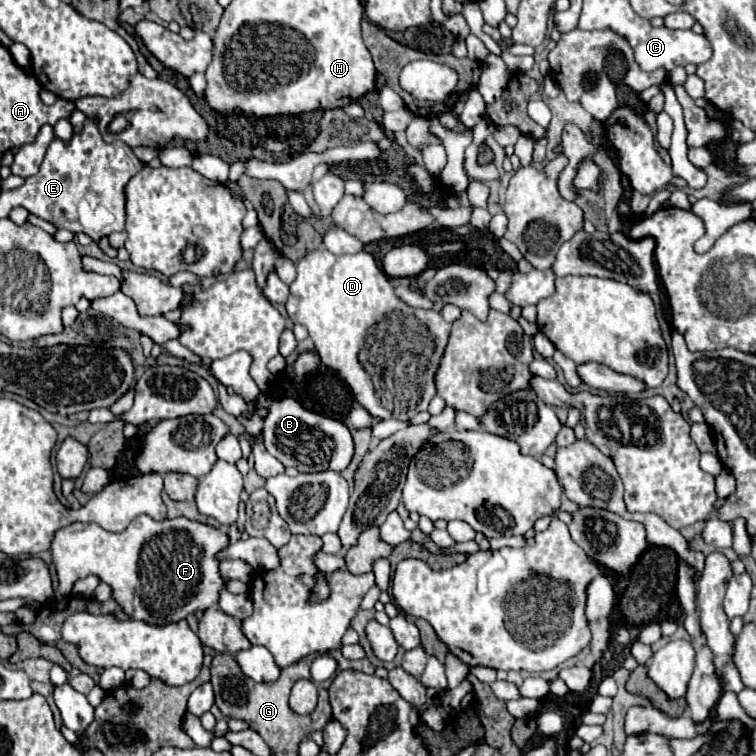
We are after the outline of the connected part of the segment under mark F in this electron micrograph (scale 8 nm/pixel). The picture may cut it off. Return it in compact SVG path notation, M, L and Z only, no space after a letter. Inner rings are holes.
M139 515L123 533L109 533L95 523L73 523L59 529L51 543L53 563L59 577L57 597L67 597L77 579L97 575L101 583L111 587L113 601L129 619L159 627L161 623L179 623L189 615L199 615L209 607L219 605L219 591L227 589L227 579L219 569L219 551L227 547L227 533L185 517L153 521L147 515ZM145 543L149 543L147 571L143 569L141 561Z

